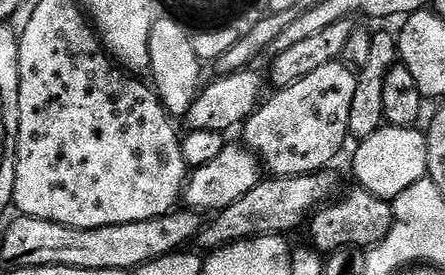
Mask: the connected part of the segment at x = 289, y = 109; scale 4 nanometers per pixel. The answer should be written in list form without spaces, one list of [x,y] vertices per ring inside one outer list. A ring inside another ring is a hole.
[[[338,61],[322,65],[320,69],[315,69],[315,73],[307,73],[307,77],[303,77],[303,81],[295,81],[295,85],[274,90],[272,92],[274,95],[270,99],[268,96],[245,120],[243,124],[244,146],[257,154],[264,170],[273,177],[311,175],[315,171],[326,170],[330,166],[329,162],[340,153],[345,139],[350,138],[351,100],[355,97],[357,76],[358,72],[354,68]]]

